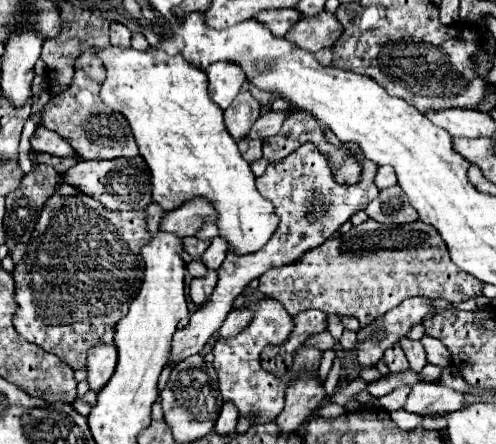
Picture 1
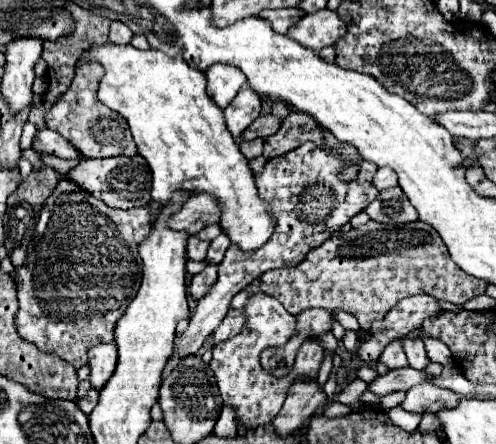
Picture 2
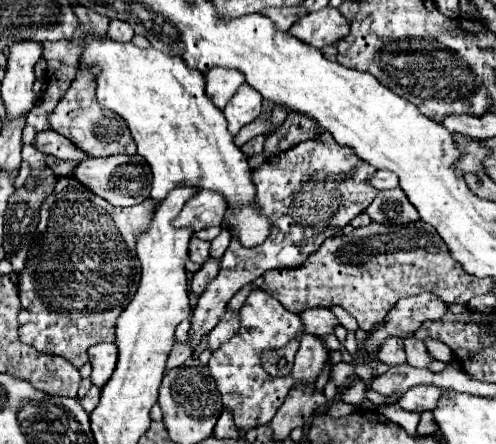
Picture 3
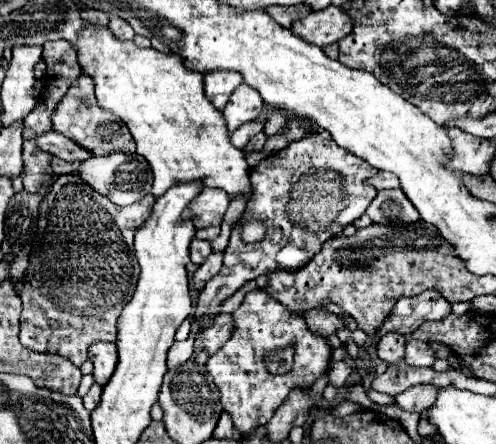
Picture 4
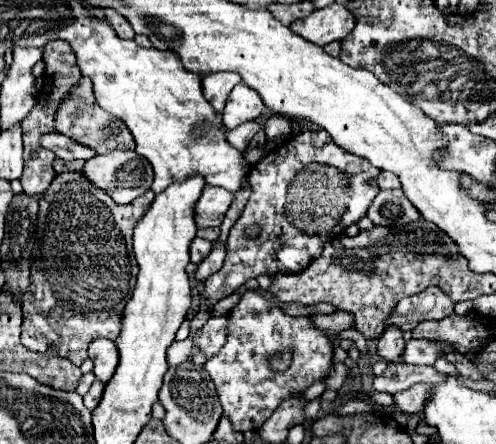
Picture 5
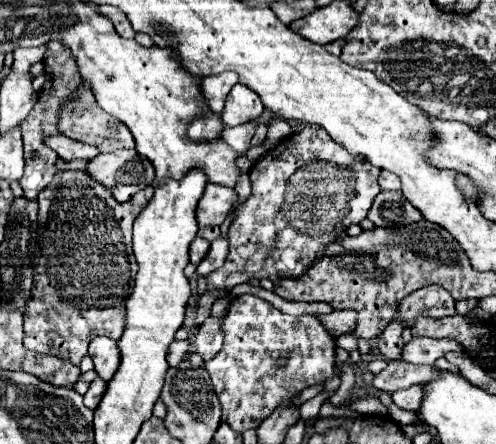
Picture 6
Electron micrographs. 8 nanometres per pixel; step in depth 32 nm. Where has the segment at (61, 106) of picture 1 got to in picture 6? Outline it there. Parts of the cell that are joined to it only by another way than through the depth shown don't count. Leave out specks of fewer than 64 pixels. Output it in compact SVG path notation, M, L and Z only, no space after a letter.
M88 82L80 84L80 88L72 96L72 100L60 112L60 116L58 116L58 130L64 136L72 138L72 140L78 140L78 142L84 142L84 144L100 148L102 154L118 150L118 148L134 148L134 138L132 138L130 130L120 120L116 120L114 116L110 116L108 112L104 112L98 106L98 102L94 100L94 94L92 94Z

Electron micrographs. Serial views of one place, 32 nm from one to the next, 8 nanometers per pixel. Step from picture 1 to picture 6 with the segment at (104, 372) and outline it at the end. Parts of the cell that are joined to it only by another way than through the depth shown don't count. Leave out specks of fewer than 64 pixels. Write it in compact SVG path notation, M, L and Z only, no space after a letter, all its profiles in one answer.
M106 336L94 338L90 342L88 356L94 360L94 370L104 382L108 382L114 376L114 372L118 370L120 350L116 346L116 340L112 340L112 338L106 338Z

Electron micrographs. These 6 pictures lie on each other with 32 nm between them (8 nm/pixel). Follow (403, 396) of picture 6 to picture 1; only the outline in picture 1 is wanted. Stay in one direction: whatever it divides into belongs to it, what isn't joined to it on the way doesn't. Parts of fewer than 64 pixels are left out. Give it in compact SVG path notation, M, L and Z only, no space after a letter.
M414 384L412 392L406 400L404 410L414 412L420 416L428 414L444 414L444 412L456 412L464 408L464 404L472 402L462 392L456 392L452 388L446 388L442 384Z

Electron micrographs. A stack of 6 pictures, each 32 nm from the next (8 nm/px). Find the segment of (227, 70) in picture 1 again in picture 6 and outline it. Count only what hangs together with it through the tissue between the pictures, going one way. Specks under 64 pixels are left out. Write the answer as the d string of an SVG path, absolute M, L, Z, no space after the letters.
M220 72L220 74L212 74L208 78L202 78L202 94L204 94L208 106L212 108L212 112L222 114L226 96L236 82L238 82L236 72Z

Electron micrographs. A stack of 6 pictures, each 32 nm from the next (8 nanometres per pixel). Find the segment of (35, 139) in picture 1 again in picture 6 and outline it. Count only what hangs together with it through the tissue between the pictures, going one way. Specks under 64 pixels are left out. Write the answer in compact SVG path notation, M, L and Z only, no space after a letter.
M52 134L44 138L44 144L48 148L52 148L62 160L74 160L74 158L82 158L82 160L92 160L94 156L98 156L98 148L84 144L84 142L76 142L64 134Z

